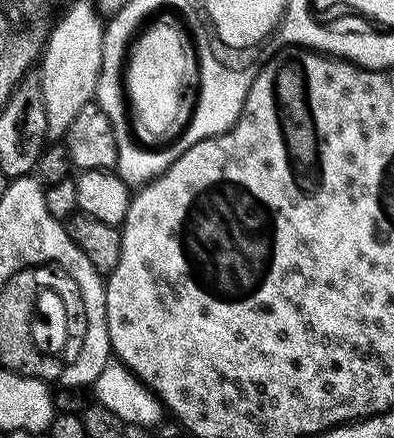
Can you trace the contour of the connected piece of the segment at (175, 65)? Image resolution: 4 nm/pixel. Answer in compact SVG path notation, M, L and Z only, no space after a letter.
M182 32L178 38L125 38L125 46L121 46L119 89L121 99L131 111L127 129L141 134L163 134L163 152L171 152L176 142L189 134L197 110L201 110L201 42L188 32Z

